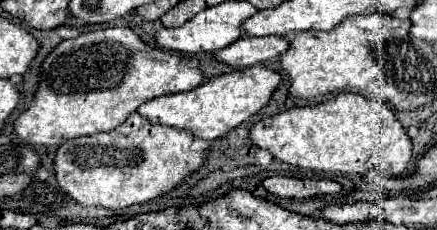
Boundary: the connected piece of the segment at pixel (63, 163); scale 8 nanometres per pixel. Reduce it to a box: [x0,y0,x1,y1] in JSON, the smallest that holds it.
[53,113,205,209]

